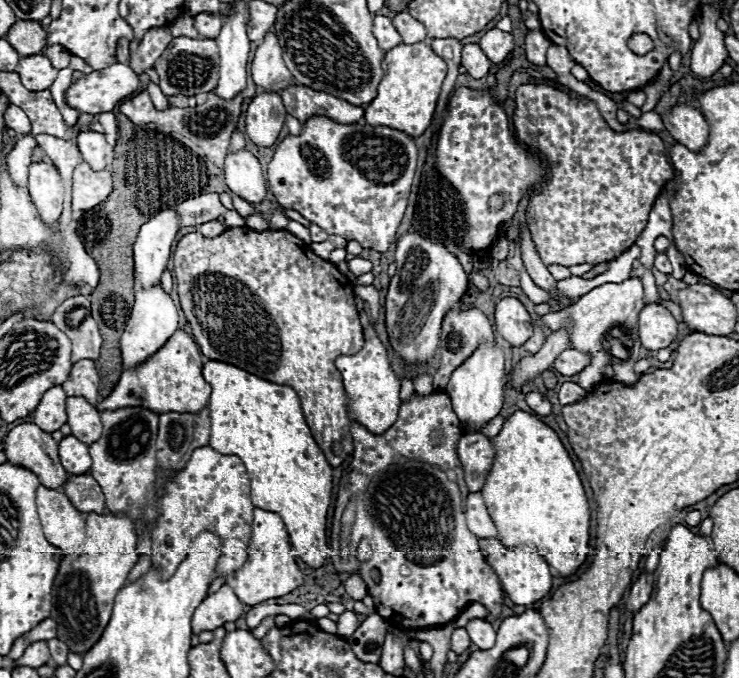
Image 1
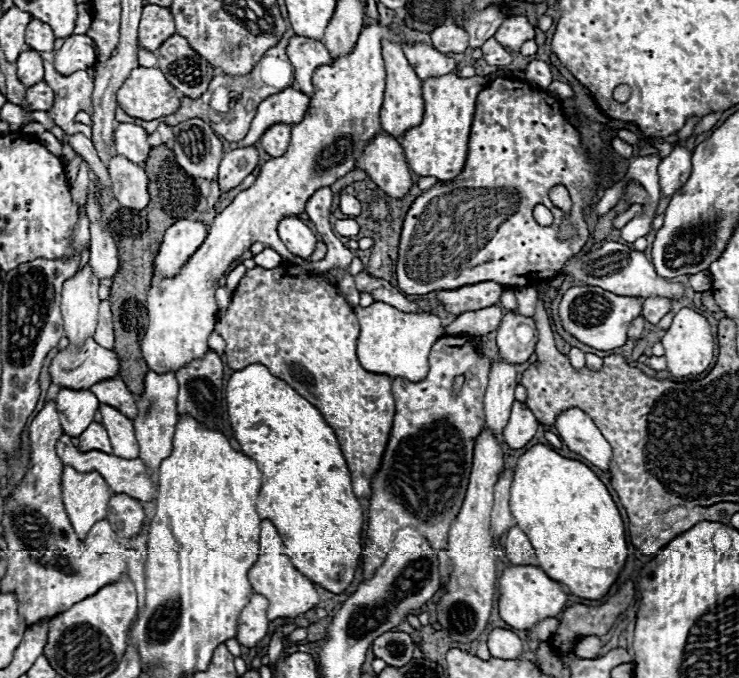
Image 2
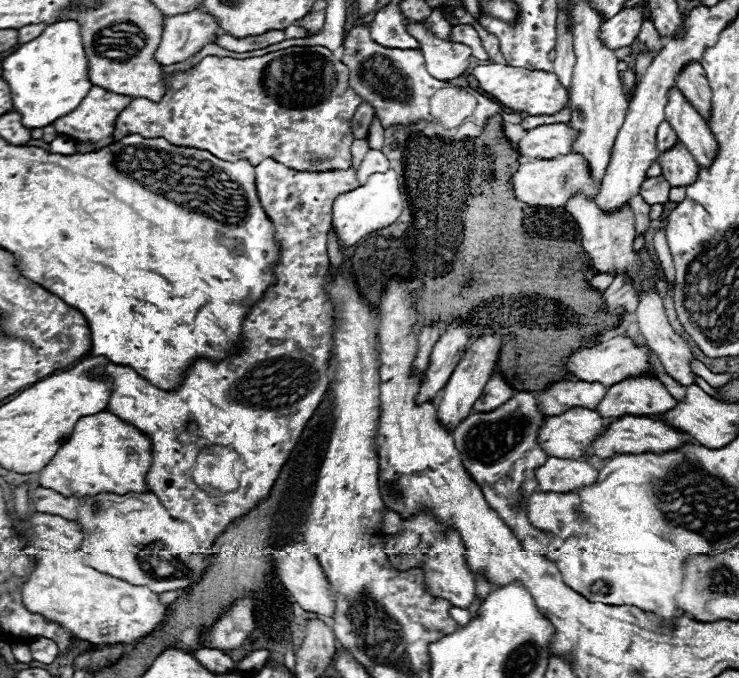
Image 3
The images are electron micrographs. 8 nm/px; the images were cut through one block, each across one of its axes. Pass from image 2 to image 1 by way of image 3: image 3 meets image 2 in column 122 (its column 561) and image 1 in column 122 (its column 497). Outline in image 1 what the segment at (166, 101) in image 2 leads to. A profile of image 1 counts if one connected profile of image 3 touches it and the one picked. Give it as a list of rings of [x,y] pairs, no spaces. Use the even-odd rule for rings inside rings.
[[[112,64],[78,78],[66,90],[66,104],[78,112],[112,112],[138,88],[138,74],[128,64]]]

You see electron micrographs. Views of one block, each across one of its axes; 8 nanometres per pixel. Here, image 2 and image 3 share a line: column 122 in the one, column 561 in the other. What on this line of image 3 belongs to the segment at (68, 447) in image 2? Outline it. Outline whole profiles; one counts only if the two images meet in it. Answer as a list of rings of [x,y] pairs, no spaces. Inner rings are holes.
[[[550,456],[544,466],[536,470],[540,492],[566,494],[584,486],[592,486],[598,480],[598,470],[582,460],[566,460]]]

